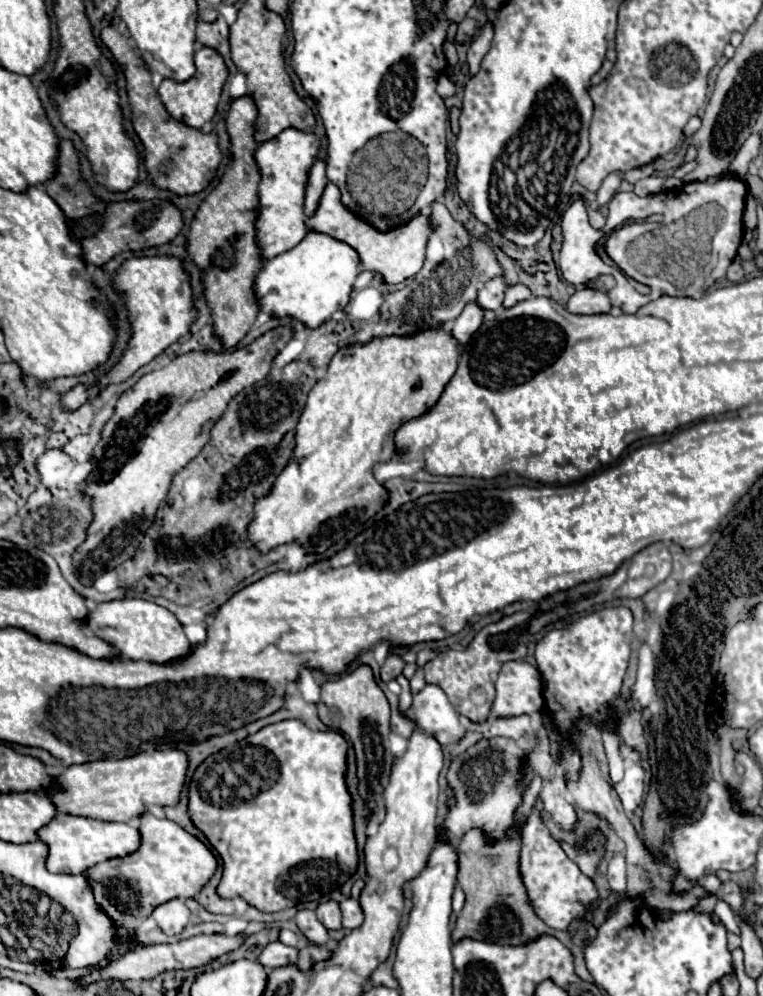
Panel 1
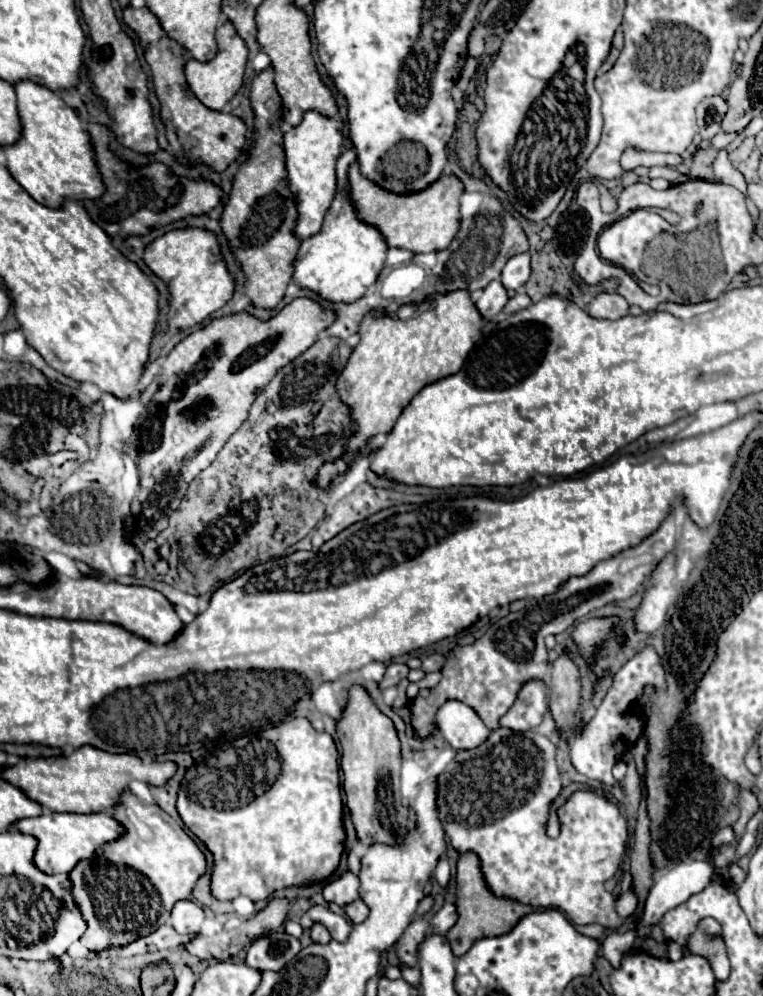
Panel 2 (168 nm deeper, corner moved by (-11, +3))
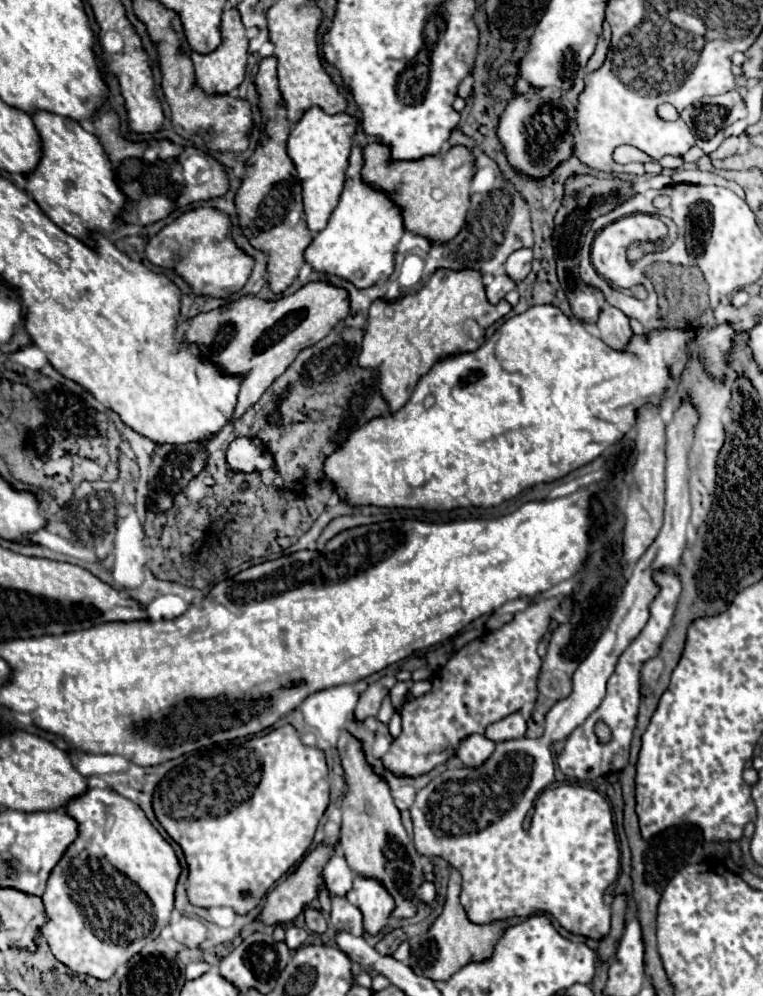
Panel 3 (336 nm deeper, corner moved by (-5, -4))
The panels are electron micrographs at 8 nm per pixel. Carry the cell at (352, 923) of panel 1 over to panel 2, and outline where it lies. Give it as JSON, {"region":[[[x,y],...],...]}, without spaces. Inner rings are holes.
{"region":[[[355,900],[355,902],[351,902],[351,904],[345,904],[343,908],[345,908],[345,912],[347,912],[347,916],[349,916],[349,920],[351,920],[353,924],[363,922],[363,920],[367,918],[367,914],[369,914],[369,908],[367,908],[361,900]]]}

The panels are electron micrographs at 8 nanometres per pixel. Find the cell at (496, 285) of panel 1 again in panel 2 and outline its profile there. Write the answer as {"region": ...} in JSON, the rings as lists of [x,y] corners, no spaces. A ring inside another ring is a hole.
{"region":[[[521,252],[507,260],[501,272],[501,282],[509,290],[519,290],[529,280],[529,274],[531,274],[531,254]]]}

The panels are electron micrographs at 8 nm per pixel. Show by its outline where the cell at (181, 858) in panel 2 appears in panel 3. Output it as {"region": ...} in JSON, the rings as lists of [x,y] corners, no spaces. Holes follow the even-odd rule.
{"region":[[[89,789],[85,795],[69,801],[67,813],[79,823],[79,837],[67,849],[47,881],[43,903],[49,923],[41,929],[41,935],[47,939],[53,955],[75,973],[109,979],[117,967],[125,965],[169,923],[175,909],[175,887],[183,869],[175,849],[151,825],[143,809],[137,809],[133,801],[119,793]]]}

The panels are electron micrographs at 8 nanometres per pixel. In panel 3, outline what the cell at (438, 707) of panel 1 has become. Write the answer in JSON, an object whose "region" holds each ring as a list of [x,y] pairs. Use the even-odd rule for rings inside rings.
{"region":[[[469,735],[459,743],[455,755],[463,761],[463,765],[477,767],[493,753],[493,749],[495,743],[489,741],[485,735]]]}

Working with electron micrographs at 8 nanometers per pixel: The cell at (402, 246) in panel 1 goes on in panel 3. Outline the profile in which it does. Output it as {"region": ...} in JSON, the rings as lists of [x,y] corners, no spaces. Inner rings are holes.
{"region":[[[369,143],[363,149],[361,179],[369,187],[385,193],[399,207],[405,231],[421,235],[437,245],[441,241],[451,241],[465,225],[463,217],[467,215],[467,209],[469,209],[469,185],[473,179],[473,157],[469,155],[465,147],[451,147],[443,159],[439,155],[433,155],[433,157],[419,159],[419,161],[389,161],[389,149],[385,145]]]}

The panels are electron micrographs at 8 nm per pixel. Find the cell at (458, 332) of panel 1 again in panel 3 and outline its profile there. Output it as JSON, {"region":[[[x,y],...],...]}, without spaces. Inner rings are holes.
{"region":[[[497,275],[493,277],[487,287],[485,287],[485,293],[487,293],[487,301],[491,305],[497,305],[511,289],[515,289],[515,283],[507,277],[507,275]]]}

